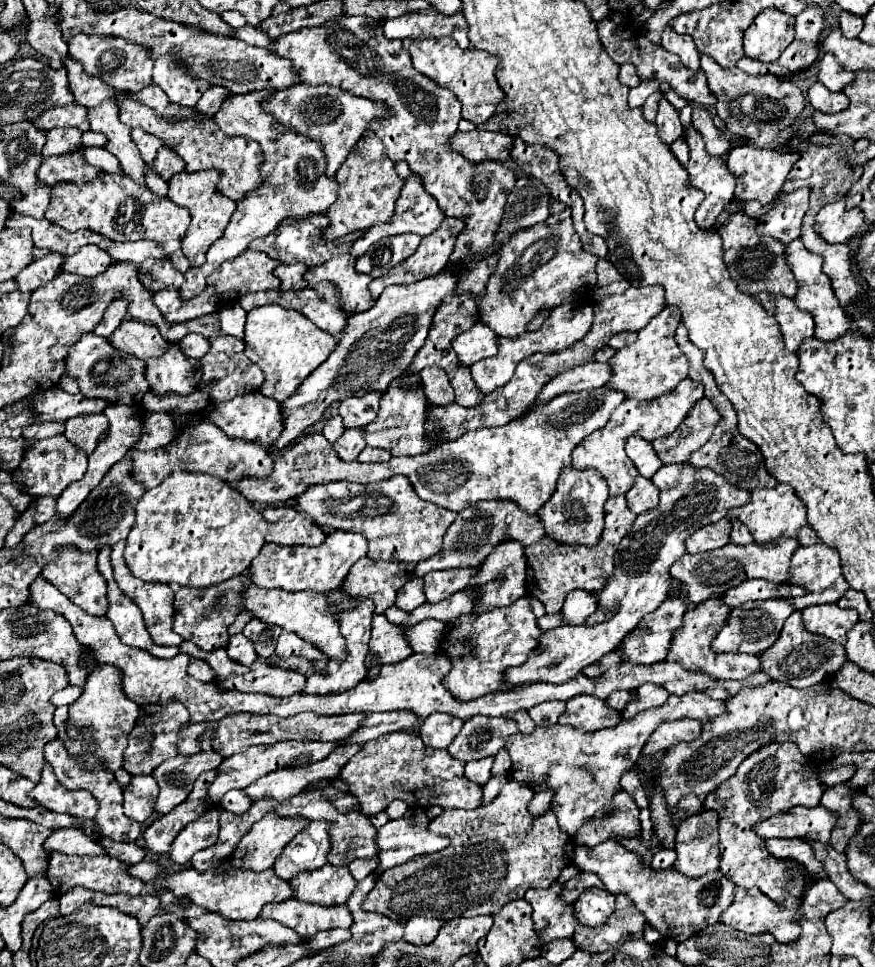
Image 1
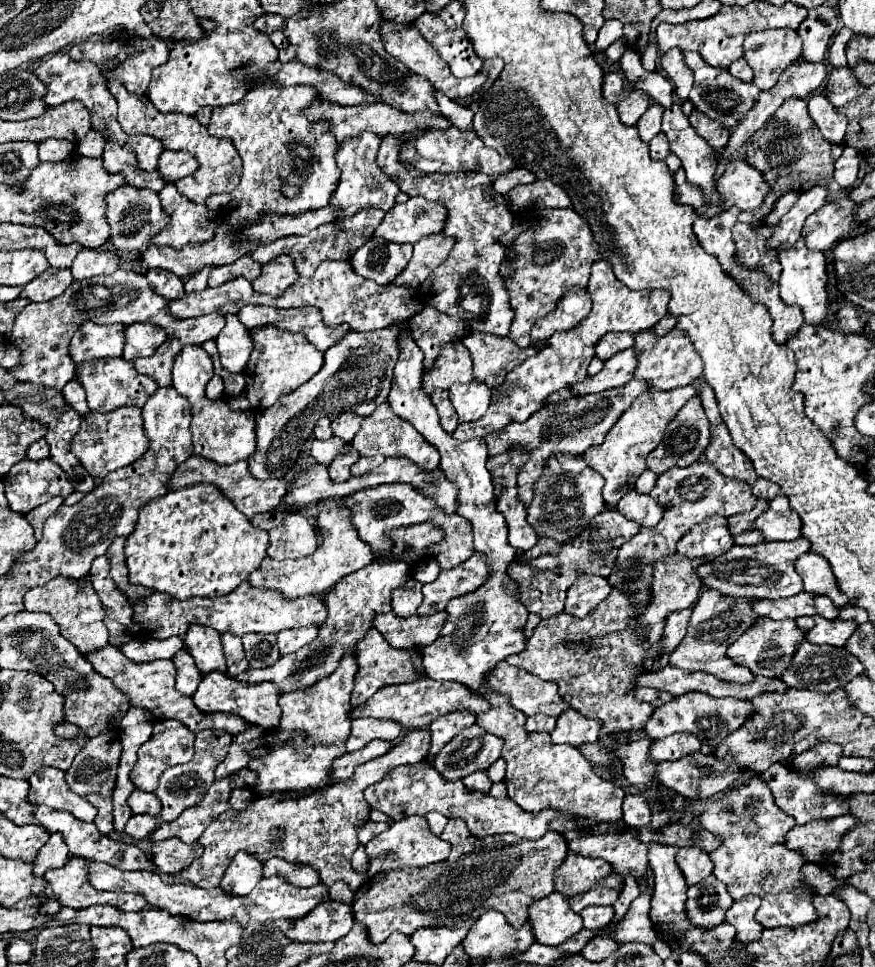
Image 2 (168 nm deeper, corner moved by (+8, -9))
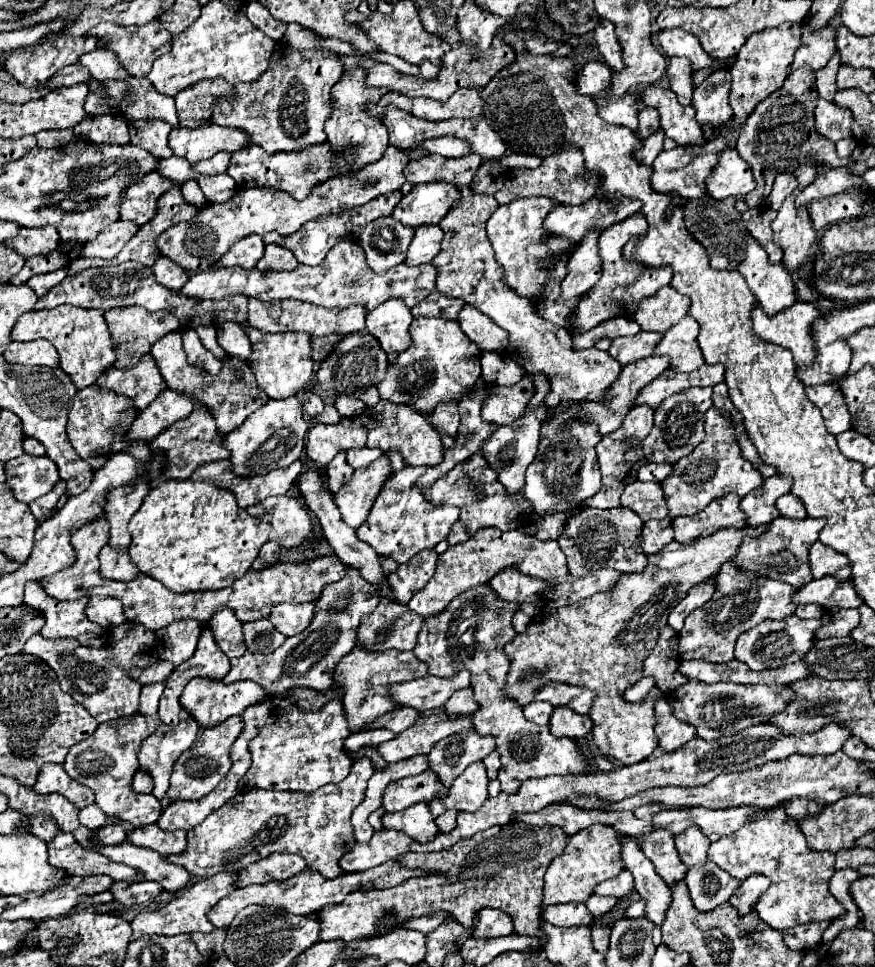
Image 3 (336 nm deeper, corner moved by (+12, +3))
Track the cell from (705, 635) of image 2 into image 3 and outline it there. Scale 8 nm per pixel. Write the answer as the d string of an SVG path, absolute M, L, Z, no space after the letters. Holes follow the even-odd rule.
M730 562L722 564L722 570L714 576L714 594L706 602L708 606L700 606L684 622L684 628L678 634L678 652L682 660L710 660L710 662L730 662L734 660L734 644L736 638L758 626L764 620L784 620L794 614L794 604L790 604L790 596L794 588L790 584L782 584L778 580L746 576L732 568Z

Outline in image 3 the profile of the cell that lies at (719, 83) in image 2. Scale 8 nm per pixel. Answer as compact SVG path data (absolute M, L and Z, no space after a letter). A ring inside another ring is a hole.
M674 28L670 32L660 32L658 42L660 42L660 48L664 50L666 56L684 56L684 58L688 58L692 62L694 72L716 64L716 60L706 56L706 52L700 48L698 38L690 32L682 32L680 28Z

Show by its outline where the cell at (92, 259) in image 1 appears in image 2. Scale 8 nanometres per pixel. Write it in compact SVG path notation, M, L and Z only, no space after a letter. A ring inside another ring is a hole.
M80 250L74 258L70 270L76 280L88 280L94 276L114 274L120 266L120 256L116 250Z

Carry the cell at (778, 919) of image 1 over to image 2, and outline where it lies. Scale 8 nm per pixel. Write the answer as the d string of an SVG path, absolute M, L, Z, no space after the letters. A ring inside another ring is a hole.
M749 895L740 898L738 902L732 904L732 908L726 912L726 922L736 926L736 940L740 942L754 942L756 938L756 920L754 914L760 907L761 900L758 896Z

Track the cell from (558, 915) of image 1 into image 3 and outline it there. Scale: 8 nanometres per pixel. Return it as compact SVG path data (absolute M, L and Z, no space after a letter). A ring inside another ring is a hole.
M570 902L570 904L558 904L558 906L546 906L542 918L554 926L582 926L590 924L590 912L584 908L580 902Z

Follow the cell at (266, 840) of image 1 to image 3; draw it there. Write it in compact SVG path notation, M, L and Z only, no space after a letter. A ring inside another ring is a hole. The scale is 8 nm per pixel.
M218 872L210 878L204 878L200 882L196 882L194 886L186 888L182 896L174 898L172 902L168 902L166 906L162 906L156 912L140 912L134 920L132 920L132 938L138 940L142 936L152 936L152 934L164 934L164 936L174 936L174 934L192 934L192 932L210 932L214 926L210 924L210 920L206 918L206 912L222 898L228 896L232 890L236 890L236 880L238 880L238 872Z

